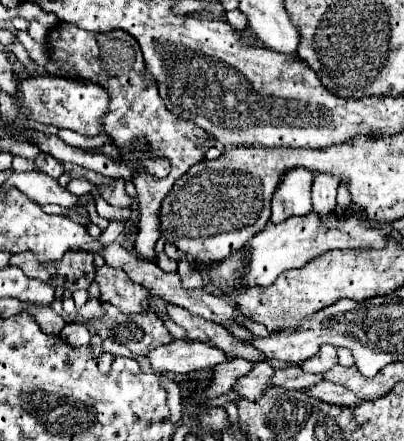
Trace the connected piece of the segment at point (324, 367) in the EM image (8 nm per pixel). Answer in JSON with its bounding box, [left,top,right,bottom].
[300,345,338,373]

